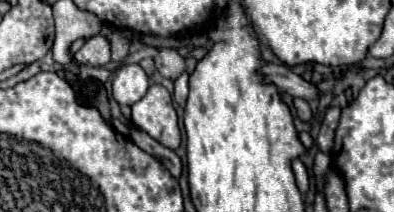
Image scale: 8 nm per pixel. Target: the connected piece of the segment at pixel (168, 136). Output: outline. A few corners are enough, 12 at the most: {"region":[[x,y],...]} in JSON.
{"region":[[151,85],[131,121],[169,149],[181,143],[171,93]]}

